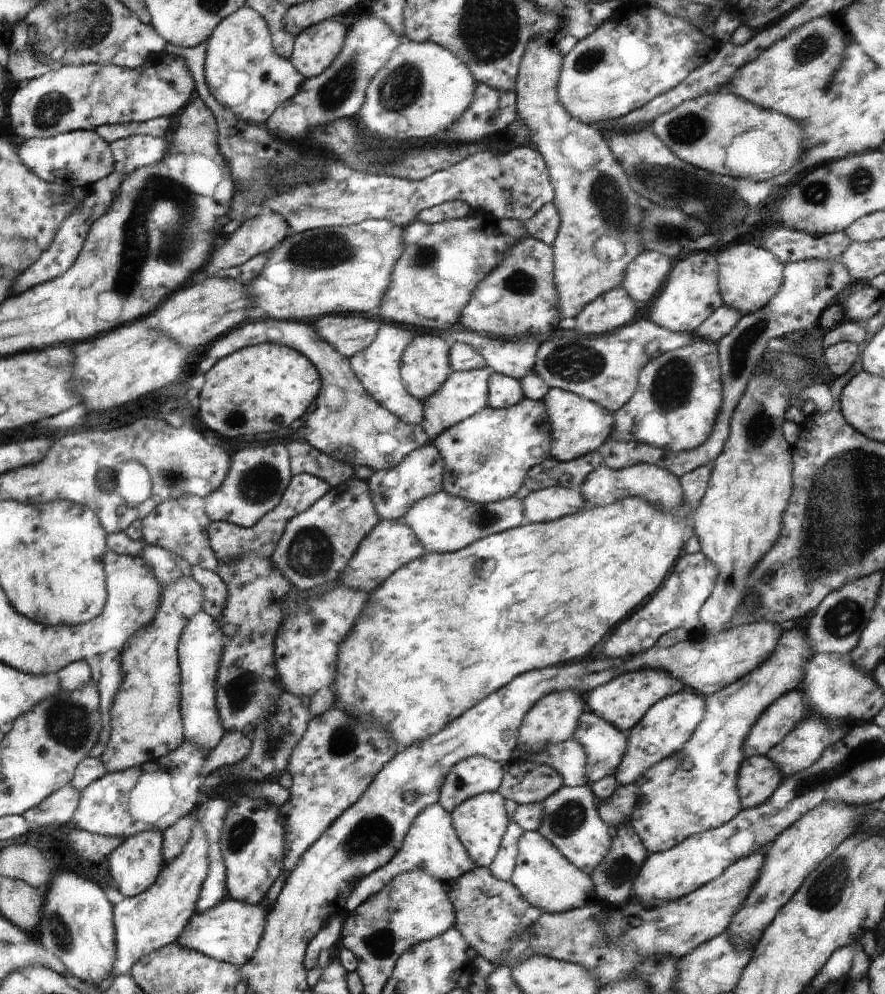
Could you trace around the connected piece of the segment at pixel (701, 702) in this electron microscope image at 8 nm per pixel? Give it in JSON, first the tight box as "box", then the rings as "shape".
{"box":[614,688,705,784],"shape":[[[683,688],[676,694],[664,697],[651,706],[642,720],[626,732],[626,750],[614,774],[618,784],[635,784],[646,769],[680,750],[694,734],[704,713],[705,697],[688,688]]]}

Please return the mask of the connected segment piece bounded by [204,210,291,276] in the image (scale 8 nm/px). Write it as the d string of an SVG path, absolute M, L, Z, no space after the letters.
M264 210L257 217L246 219L236 225L223 239L222 245L218 245L214 249L213 257L204 268L214 276L219 270L240 266L259 254L268 253L276 249L289 236L290 232L291 228L281 214Z

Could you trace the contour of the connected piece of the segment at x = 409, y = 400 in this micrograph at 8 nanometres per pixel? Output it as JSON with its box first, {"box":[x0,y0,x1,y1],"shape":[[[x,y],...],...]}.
{"box":[349,320,424,425],"shape":[[[390,320],[390,322],[381,326],[380,332],[378,332],[372,345],[349,358],[354,374],[357,375],[362,386],[369,391],[369,394],[383,407],[386,407],[386,410],[393,412],[399,419],[411,425],[420,425],[424,420],[424,402],[406,390],[401,379],[400,363],[403,352],[416,338],[417,334],[418,331],[393,323]]]}

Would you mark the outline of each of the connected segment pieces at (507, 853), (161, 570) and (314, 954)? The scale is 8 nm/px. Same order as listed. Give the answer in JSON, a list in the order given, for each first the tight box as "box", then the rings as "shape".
[{"box":[488,821,525,881],"shape":[[[514,821],[508,825],[498,852],[488,867],[491,873],[501,881],[510,881],[516,864],[518,843],[525,830]]]},{"box":[140,544,192,587],"shape":[[[146,544],[140,557],[145,559],[146,564],[157,575],[162,587],[180,580],[181,577],[192,576],[192,564],[186,562],[186,559],[182,559],[181,555],[174,554],[174,551]]]},{"box":[303,912,345,971],"shape":[[[342,912],[334,913],[329,919],[326,919],[320,932],[308,944],[303,962],[307,971],[317,966],[319,954],[323,949],[331,949],[332,945],[340,940],[345,919]]]}]

